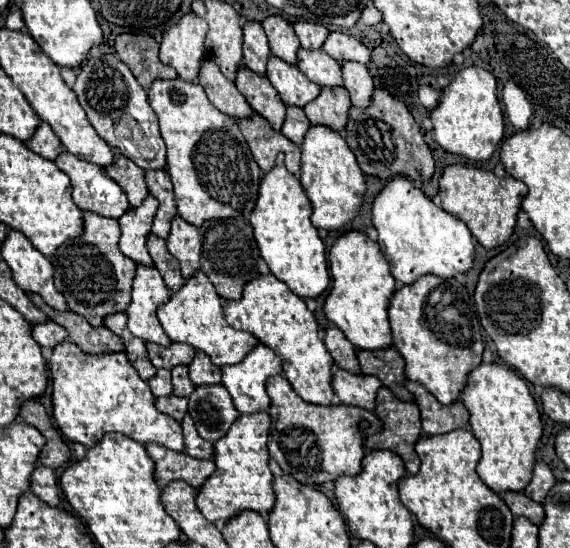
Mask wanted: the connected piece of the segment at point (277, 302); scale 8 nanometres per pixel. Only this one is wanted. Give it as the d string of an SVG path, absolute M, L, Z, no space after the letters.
M262 274L256 276L254 280L250 280L244 286L242 298L238 300L226 300L224 302L224 320L236 328L236 330L244 330L254 334L262 344L270 346L274 350L274 354L282 360L282 368L284 368L284 376L286 380L292 384L292 388L296 390L296 394L300 394L306 402L312 404L332 404L334 402L334 390L330 386L332 380L332 356L326 350L320 334L318 334L318 324L314 314L306 308L304 300L300 296L296 296L282 280L278 280L274 274Z

